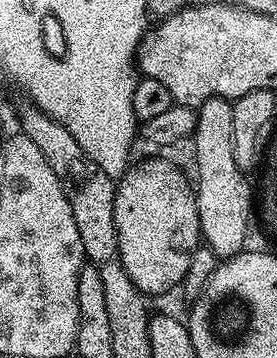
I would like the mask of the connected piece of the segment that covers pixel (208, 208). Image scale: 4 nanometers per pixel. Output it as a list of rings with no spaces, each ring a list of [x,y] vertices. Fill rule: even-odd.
[[[209,99],[205,103],[202,103],[200,107],[196,108],[196,113],[197,113],[197,130],[195,134],[192,136],[191,143],[194,143],[195,146],[197,146],[197,179],[195,175],[195,190],[197,193],[197,212],[199,213],[199,225],[201,226],[201,238],[204,240],[204,242],[215,252],[217,256],[219,256],[222,260],[230,259],[233,255],[238,255],[240,251],[246,250],[247,243],[245,243],[245,238],[248,237],[249,235],[249,217],[251,221],[251,216],[254,214],[255,211],[255,191],[254,188],[252,187],[249,188],[249,183],[247,180],[247,175],[246,172],[243,172],[239,169],[239,165],[235,165],[235,149],[233,148],[233,142],[231,141],[231,136],[232,136],[232,122],[231,122],[231,117],[233,116],[233,103],[230,102],[230,100],[227,99]]]

